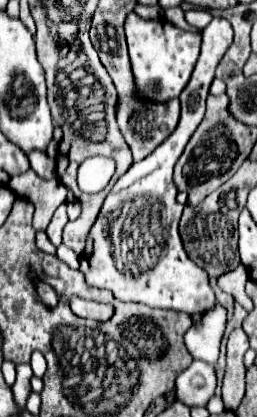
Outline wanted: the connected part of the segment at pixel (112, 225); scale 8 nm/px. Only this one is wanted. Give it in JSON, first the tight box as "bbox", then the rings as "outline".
{"bbox":[80,17,232,315],"outline":[[[214,17],[210,21],[210,25],[202,31],[202,53],[200,59],[196,63],[196,69],[192,73],[192,79],[188,83],[188,87],[182,91],[180,95],[180,103],[182,103],[182,117],[180,123],[176,127],[176,131],[154,151],[150,153],[146,159],[134,163],[128,173],[124,173],[116,185],[112,187],[110,195],[104,201],[104,207],[98,215],[98,221],[94,223],[86,249],[80,255],[80,271],[84,273],[86,281],[92,287],[98,289],[110,289],[116,299],[120,301],[134,301],[134,303],[142,303],[154,309],[172,309],[172,311],[184,311],[184,313],[198,313],[202,315],[208,307],[216,305],[214,299],[214,291],[210,287],[208,281],[208,273],[198,267],[184,251],[182,247],[182,239],[178,235],[178,221],[182,215],[182,205],[176,201],[178,189],[172,181],[172,169],[178,161],[178,157],[182,155],[186,143],[190,141],[192,133],[196,131],[196,127],[200,125],[204,111],[206,111],[206,97],[208,97],[208,89],[214,81],[214,71],[216,65],[220,63],[220,59],[224,57],[224,53],[228,51],[228,47],[232,45],[232,25],[228,21],[224,21],[224,17]]]}

